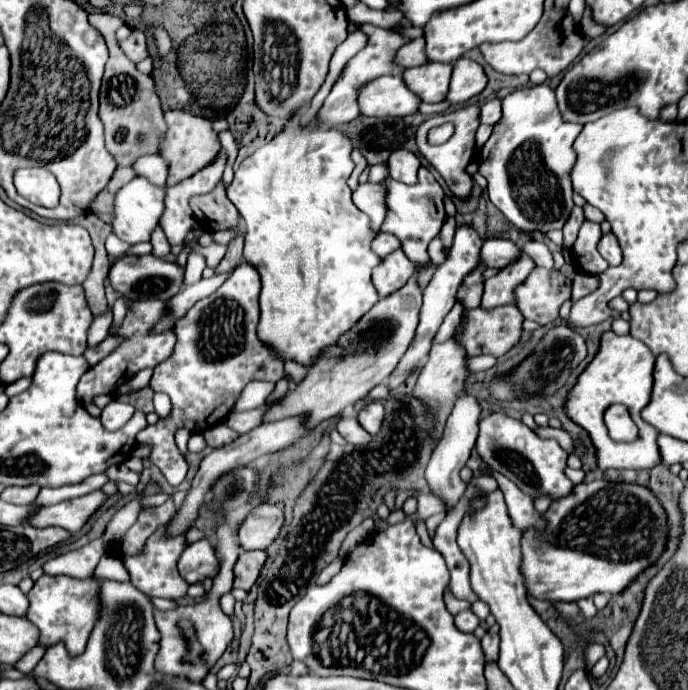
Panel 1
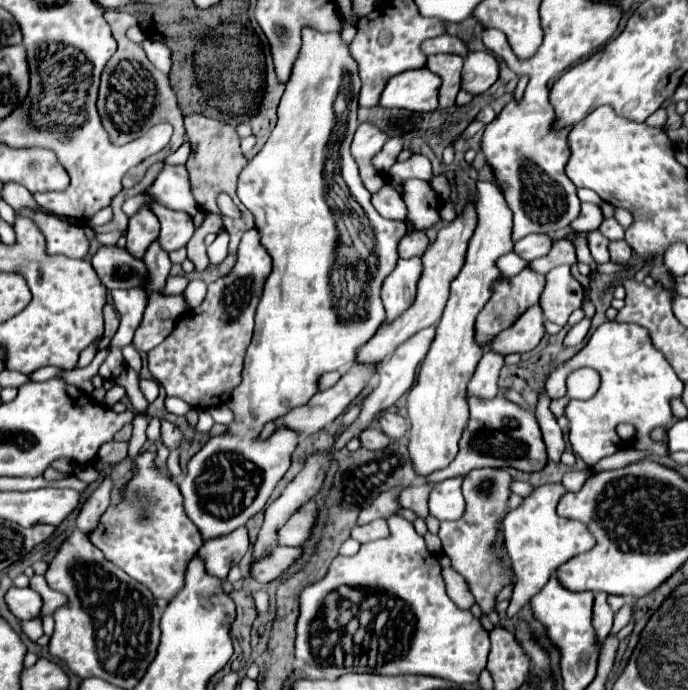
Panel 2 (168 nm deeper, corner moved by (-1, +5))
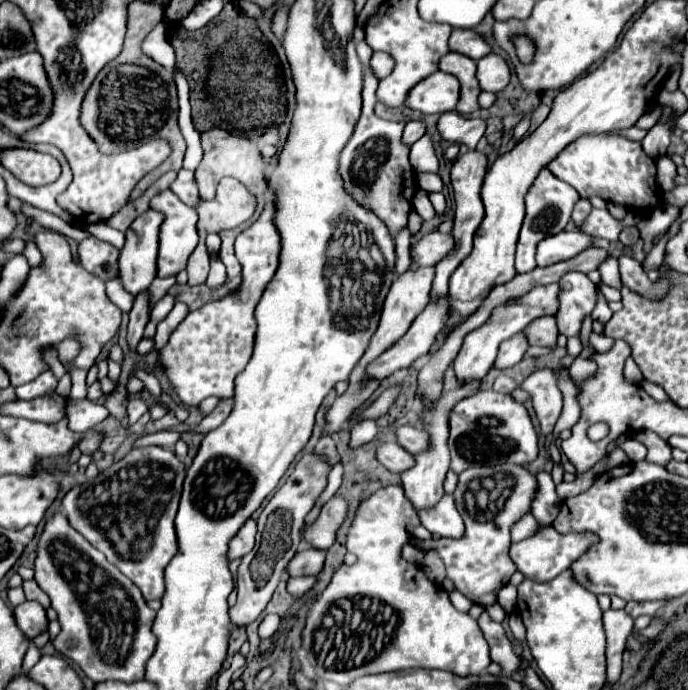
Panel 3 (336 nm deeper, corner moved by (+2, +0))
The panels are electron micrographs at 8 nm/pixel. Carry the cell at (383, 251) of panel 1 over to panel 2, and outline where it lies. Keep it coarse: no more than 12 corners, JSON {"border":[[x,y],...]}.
{"border":[[410,231],[400,239],[402,259],[422,257],[428,237],[422,231]]}

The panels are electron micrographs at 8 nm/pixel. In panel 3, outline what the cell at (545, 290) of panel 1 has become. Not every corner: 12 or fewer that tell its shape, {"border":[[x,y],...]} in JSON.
{"border":[[583,272],[561,278],[559,332],[577,336],[597,304],[597,286]]}

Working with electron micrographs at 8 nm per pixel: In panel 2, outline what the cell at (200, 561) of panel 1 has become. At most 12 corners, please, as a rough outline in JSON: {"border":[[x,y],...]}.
{"border":[[246,527],[198,549],[206,573],[226,579],[248,549]]}

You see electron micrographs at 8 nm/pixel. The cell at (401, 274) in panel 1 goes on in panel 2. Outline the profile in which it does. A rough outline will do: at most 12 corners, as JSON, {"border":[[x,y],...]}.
{"border":[[418,257],[400,259],[384,279],[386,319],[396,319],[416,295]]}

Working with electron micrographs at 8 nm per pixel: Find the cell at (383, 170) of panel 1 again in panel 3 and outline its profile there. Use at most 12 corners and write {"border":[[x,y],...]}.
{"border":[[431,136],[411,146],[415,172],[439,174],[439,158]]}

